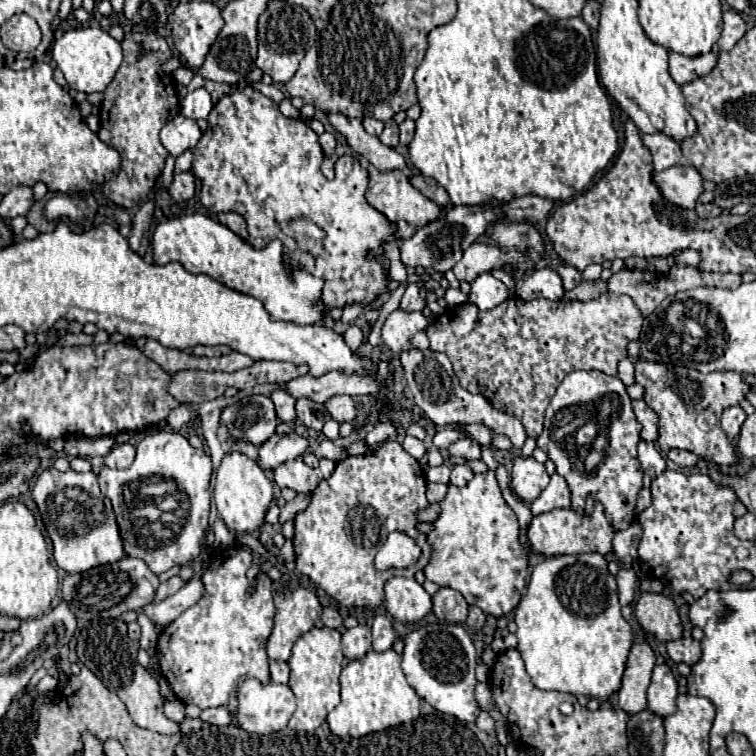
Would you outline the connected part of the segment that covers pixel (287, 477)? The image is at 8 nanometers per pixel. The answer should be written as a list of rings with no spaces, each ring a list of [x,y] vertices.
[[[303,457],[291,459],[275,469],[275,483],[283,489],[289,487],[297,493],[311,493],[323,479],[327,479],[335,469],[335,461],[319,461],[317,467],[303,463]]]

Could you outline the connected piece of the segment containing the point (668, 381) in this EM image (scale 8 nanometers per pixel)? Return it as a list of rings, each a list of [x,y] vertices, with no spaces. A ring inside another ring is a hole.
[[[639,359],[635,363],[635,377],[637,383],[645,387],[645,403],[659,415],[659,447],[663,453],[673,447],[683,447],[717,465],[731,465],[737,461],[735,449],[731,441],[727,441],[719,421],[723,409],[741,403],[751,391],[749,383],[739,373],[713,371],[705,375],[697,369]]]

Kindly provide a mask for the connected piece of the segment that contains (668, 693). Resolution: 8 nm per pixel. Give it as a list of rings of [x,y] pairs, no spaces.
[[[667,663],[655,665],[651,685],[647,689],[647,709],[659,717],[673,715],[677,705],[677,681]]]

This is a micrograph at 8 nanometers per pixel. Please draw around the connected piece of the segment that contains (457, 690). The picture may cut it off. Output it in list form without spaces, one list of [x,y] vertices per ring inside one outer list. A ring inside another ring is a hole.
[[[451,623],[423,625],[411,631],[405,639],[403,671],[407,675],[409,685],[431,707],[435,707],[441,713],[453,715],[461,721],[475,721],[477,715],[481,713],[473,697],[477,685],[475,667],[477,667],[475,645],[461,625],[451,625]]]

